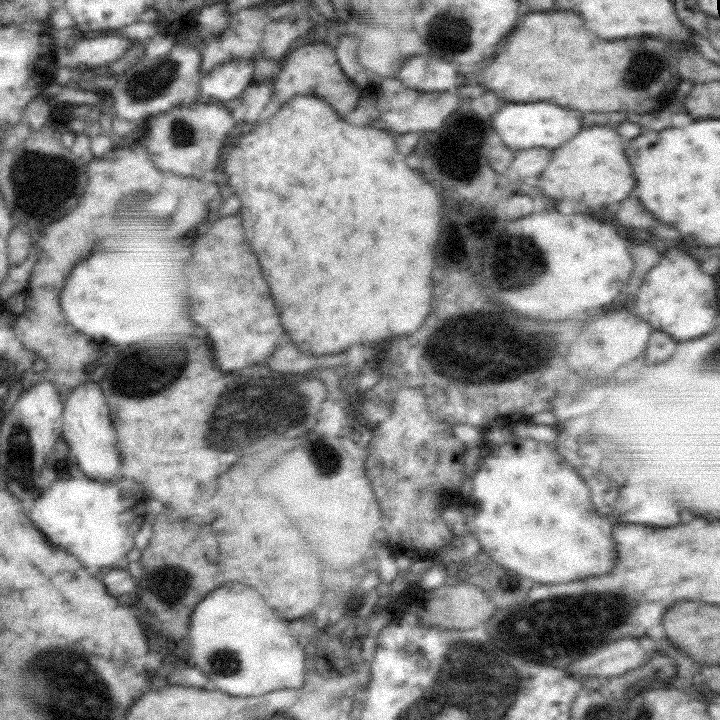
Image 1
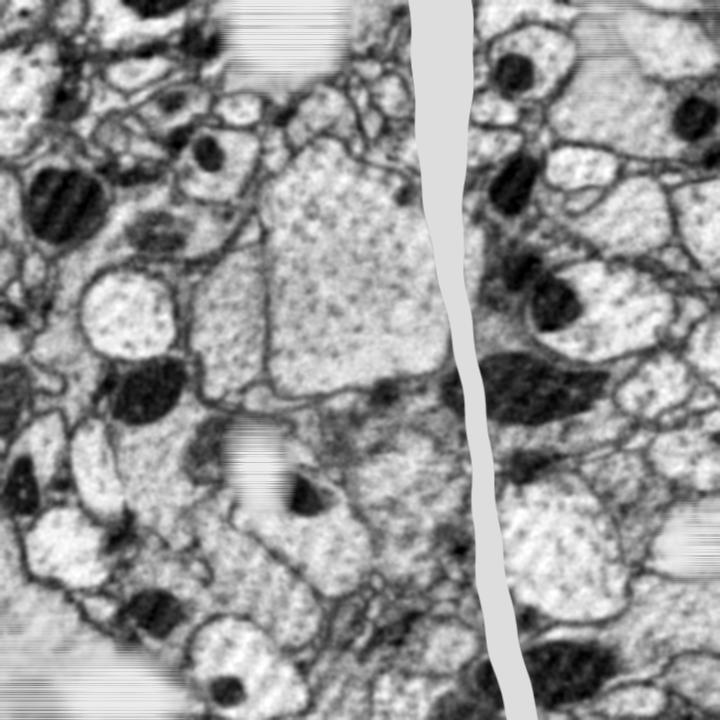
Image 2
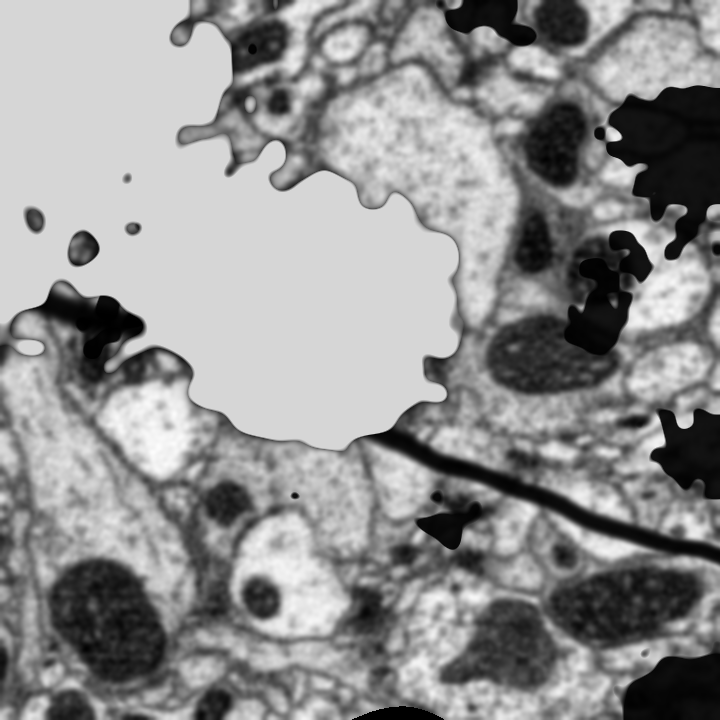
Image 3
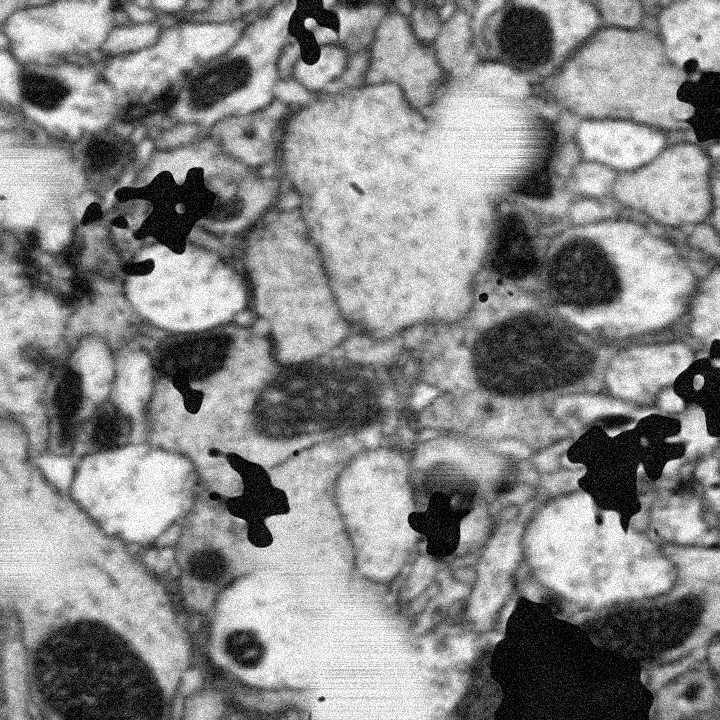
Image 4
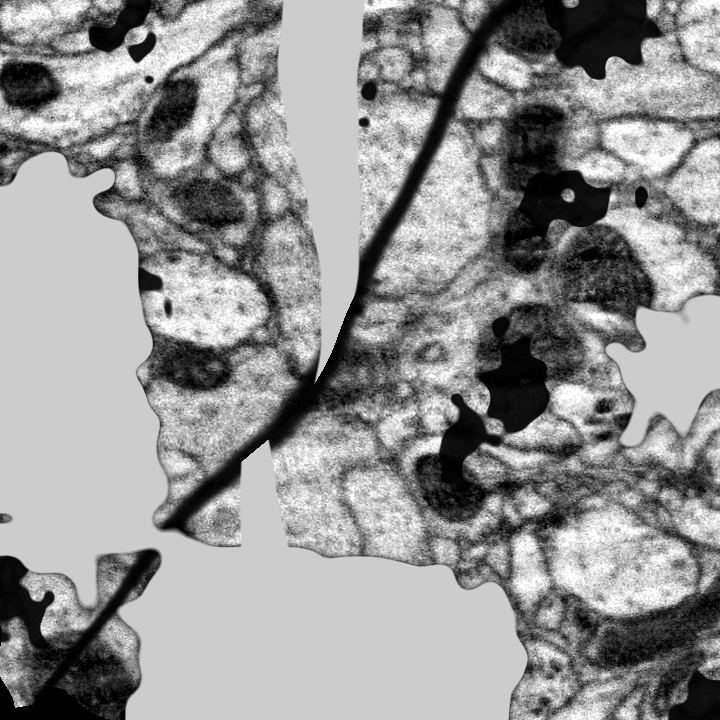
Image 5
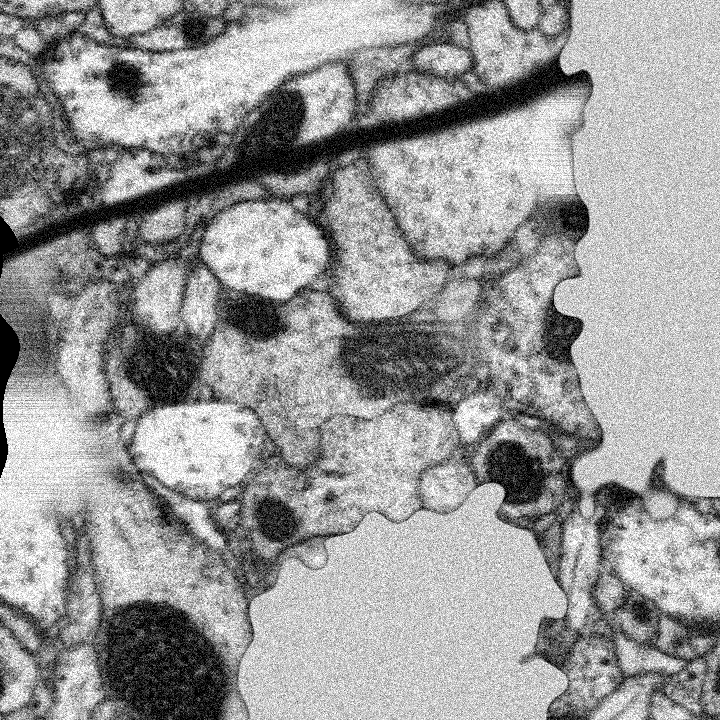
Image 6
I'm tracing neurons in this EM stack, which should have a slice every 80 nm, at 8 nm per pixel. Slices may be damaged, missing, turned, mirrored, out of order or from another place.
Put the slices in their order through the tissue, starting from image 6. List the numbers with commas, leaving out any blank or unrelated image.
6, 5, 4, 3, 1, 2

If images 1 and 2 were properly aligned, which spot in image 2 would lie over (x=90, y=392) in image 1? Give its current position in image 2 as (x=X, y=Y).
(x=96, y=410)

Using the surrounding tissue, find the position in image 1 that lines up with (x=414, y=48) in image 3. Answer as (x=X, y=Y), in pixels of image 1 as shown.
(x=307, y=74)

